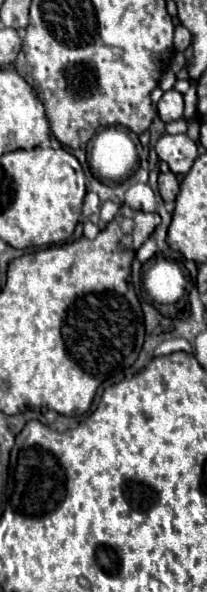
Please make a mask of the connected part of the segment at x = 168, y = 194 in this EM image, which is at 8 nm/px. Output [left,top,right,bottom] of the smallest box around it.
[158,173,180,203]

